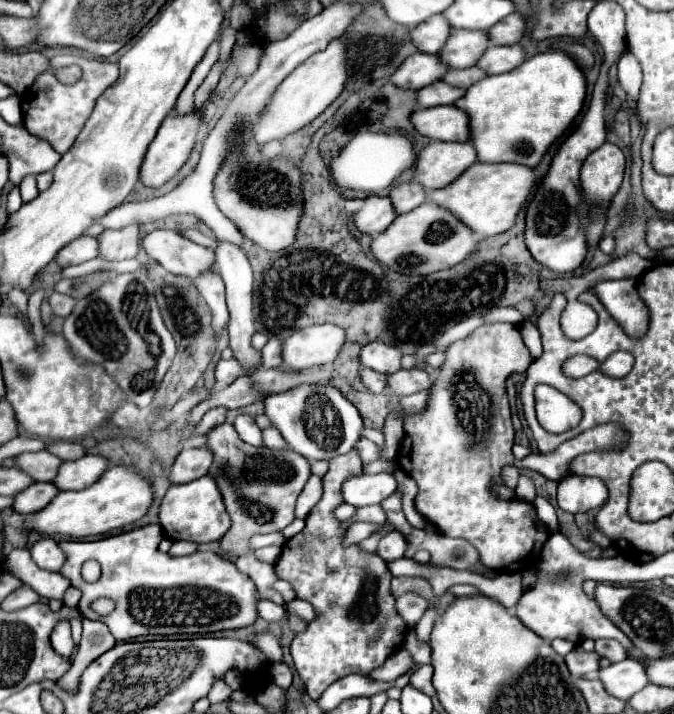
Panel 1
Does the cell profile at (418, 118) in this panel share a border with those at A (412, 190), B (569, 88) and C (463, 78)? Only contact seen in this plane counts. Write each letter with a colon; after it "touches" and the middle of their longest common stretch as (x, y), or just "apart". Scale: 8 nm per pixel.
A: apart
B: touches (467, 118)
C: apart

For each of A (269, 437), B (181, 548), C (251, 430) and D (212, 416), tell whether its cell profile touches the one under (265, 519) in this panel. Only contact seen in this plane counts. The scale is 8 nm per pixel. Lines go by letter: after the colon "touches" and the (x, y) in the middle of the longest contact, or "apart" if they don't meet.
A: touches (276, 448)
B: apart
C: touches (244, 440)
D: touches (214, 426)

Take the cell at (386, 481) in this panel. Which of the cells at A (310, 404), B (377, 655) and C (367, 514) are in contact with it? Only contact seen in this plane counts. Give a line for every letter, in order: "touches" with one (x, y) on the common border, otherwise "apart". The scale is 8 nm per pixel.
A: apart
B: touches (343, 482)
C: touches (367, 505)

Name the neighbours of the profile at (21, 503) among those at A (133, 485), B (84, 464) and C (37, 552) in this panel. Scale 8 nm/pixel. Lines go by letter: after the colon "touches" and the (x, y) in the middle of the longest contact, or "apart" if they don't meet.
A: touches (42, 507)
B: touches (55, 486)
C: apart

